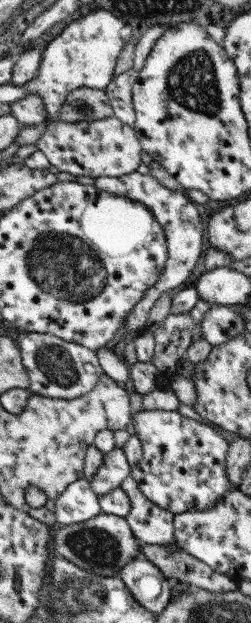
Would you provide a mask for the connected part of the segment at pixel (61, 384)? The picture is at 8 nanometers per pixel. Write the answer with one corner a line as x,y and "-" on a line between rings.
22,332
16,336
22,350
22,361
30,374
31,391
49,398
74,399
85,397
95,390
106,371
99,352
78,342
69,342
51,333

